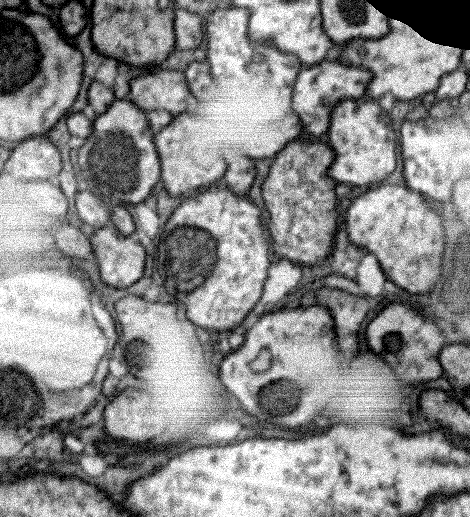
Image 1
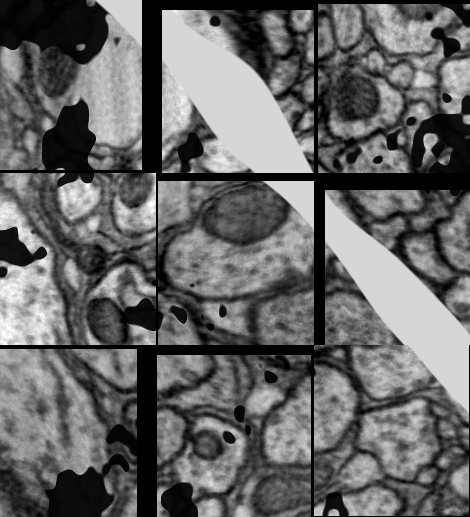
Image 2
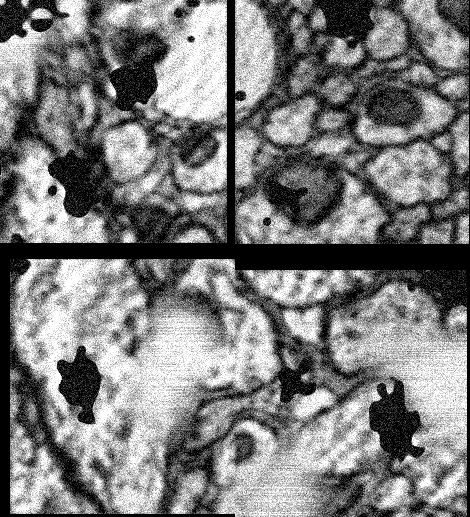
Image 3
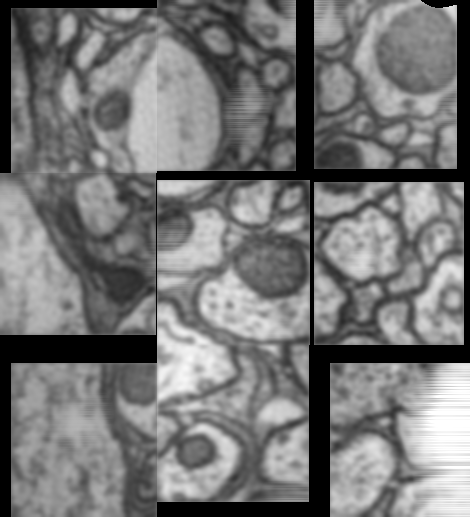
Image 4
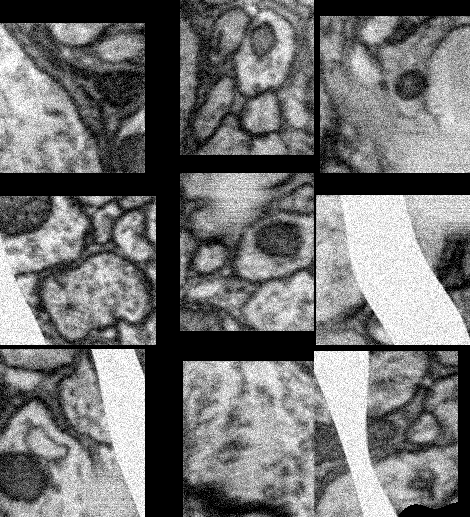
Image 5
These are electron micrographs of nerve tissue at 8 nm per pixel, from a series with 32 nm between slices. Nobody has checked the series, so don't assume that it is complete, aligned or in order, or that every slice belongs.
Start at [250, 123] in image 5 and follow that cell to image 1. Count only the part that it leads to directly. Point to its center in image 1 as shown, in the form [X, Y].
[460, 360]

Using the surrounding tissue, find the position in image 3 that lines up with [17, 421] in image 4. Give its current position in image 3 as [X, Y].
[43, 351]

